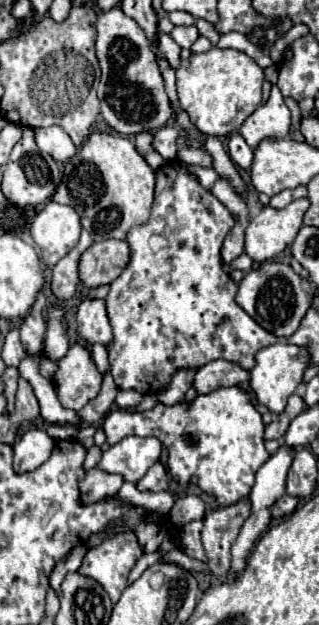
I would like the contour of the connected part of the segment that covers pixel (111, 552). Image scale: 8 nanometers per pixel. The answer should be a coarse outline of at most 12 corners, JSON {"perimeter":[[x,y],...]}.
{"perimeter":[[128,530],[90,548],[78,572],[118,602],[140,556]]}

